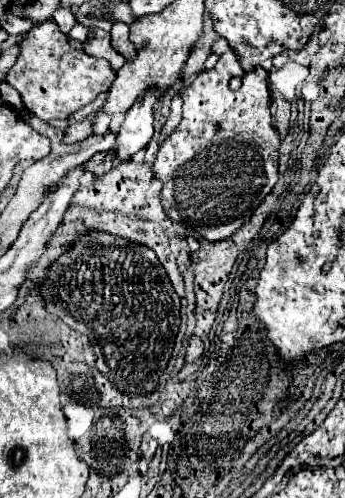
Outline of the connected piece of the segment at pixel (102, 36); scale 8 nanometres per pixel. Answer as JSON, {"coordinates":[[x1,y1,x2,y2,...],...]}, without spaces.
{"coordinates":[[94,30,94,38,84,44,84,50,86,50,88,54,106,58,106,60,112,64,114,70,120,70,122,64,124,64,124,56,118,54,118,52,110,46,110,34,104,32,104,30]]}

